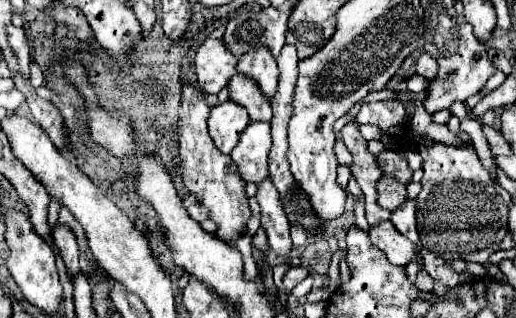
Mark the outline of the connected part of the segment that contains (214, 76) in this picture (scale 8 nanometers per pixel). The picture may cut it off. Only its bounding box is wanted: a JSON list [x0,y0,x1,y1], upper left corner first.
[194,38,236,94]

